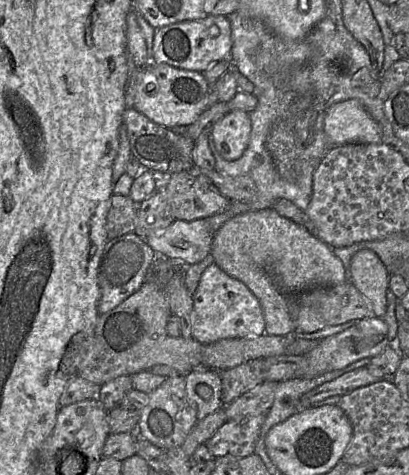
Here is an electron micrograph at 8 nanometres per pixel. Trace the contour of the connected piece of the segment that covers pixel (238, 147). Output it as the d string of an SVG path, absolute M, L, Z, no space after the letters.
M228 111L211 129L219 154L228 161L239 159L246 150L251 135L251 119L248 112Z

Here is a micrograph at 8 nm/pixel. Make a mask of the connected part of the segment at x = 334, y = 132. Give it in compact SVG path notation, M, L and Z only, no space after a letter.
M355 99L333 104L327 109L324 132L330 148L345 144L382 143L380 125L362 103Z

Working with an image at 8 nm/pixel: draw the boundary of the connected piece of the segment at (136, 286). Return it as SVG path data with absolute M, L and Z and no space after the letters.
M136 232L107 240L98 269L99 300L98 314L105 314L140 289L147 281L147 273L156 252Z

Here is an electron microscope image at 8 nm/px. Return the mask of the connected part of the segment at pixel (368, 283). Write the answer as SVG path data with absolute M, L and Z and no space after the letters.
M369 249L358 251L351 259L350 281L359 290L360 294L369 302L374 316L383 318L386 313L386 293L389 289L390 275L378 255Z

